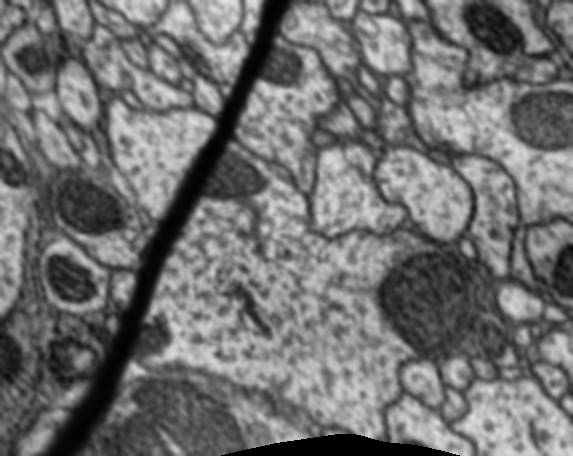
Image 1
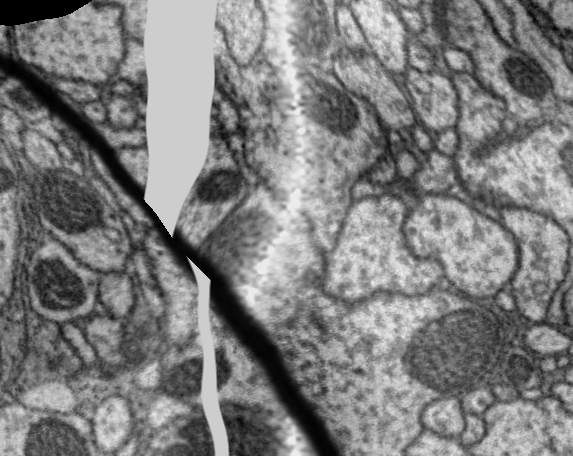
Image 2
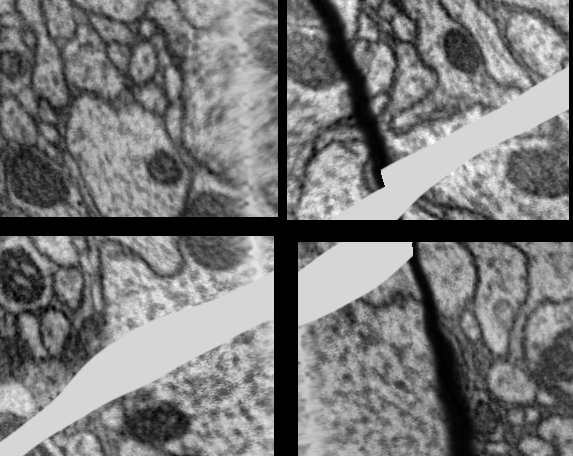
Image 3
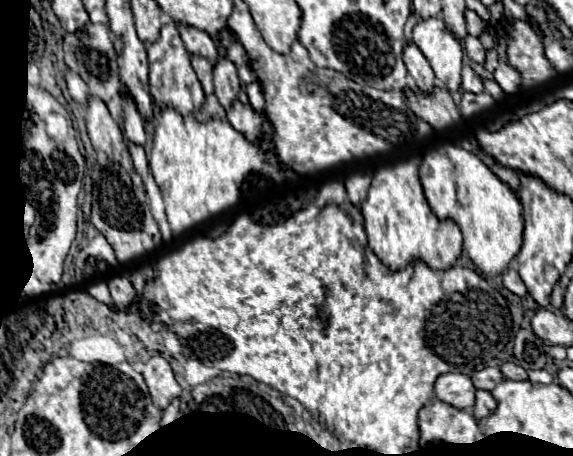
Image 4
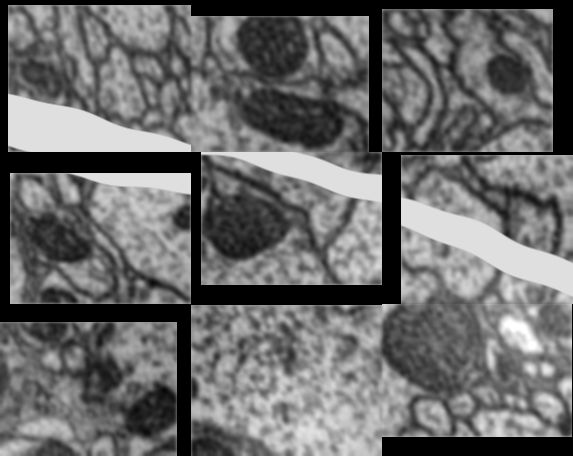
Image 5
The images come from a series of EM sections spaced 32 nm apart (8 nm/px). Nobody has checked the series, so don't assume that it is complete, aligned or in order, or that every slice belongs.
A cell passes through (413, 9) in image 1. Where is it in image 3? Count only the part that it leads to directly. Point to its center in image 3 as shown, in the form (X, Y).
(404, 28)

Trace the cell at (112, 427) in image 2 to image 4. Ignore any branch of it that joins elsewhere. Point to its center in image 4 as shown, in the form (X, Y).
(158, 373)

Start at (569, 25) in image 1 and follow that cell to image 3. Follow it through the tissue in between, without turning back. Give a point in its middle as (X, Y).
(539, 44)

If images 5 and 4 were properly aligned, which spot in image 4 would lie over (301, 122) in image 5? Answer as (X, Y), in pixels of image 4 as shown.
(385, 122)

